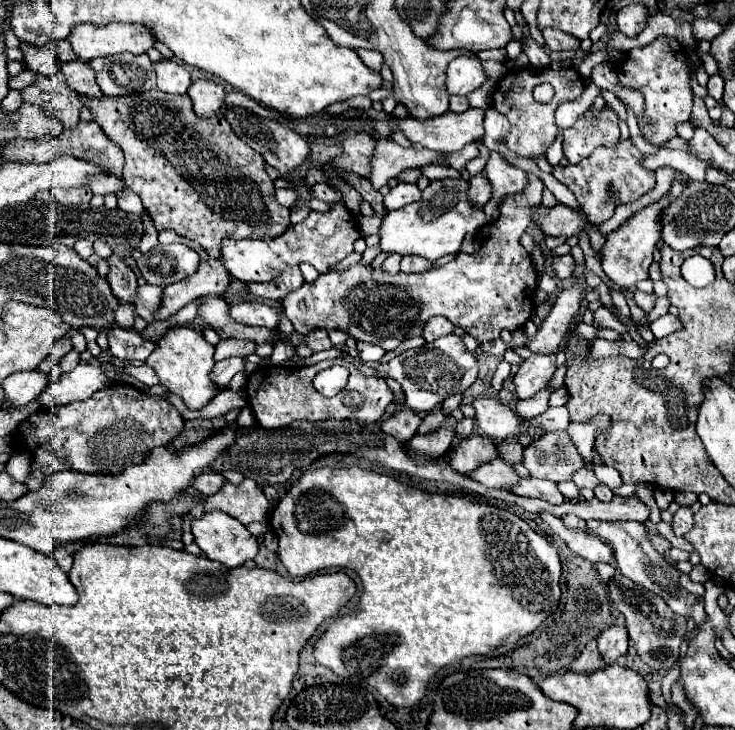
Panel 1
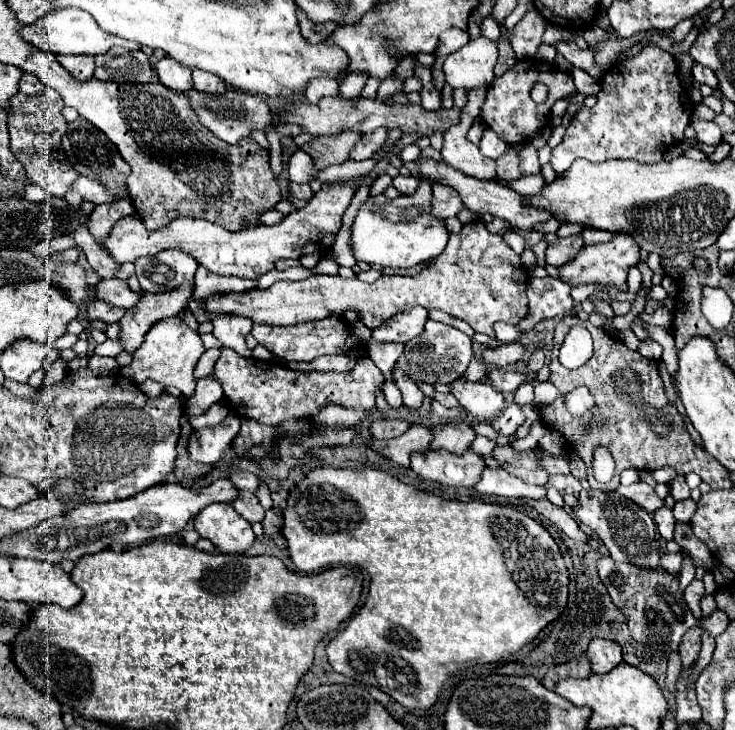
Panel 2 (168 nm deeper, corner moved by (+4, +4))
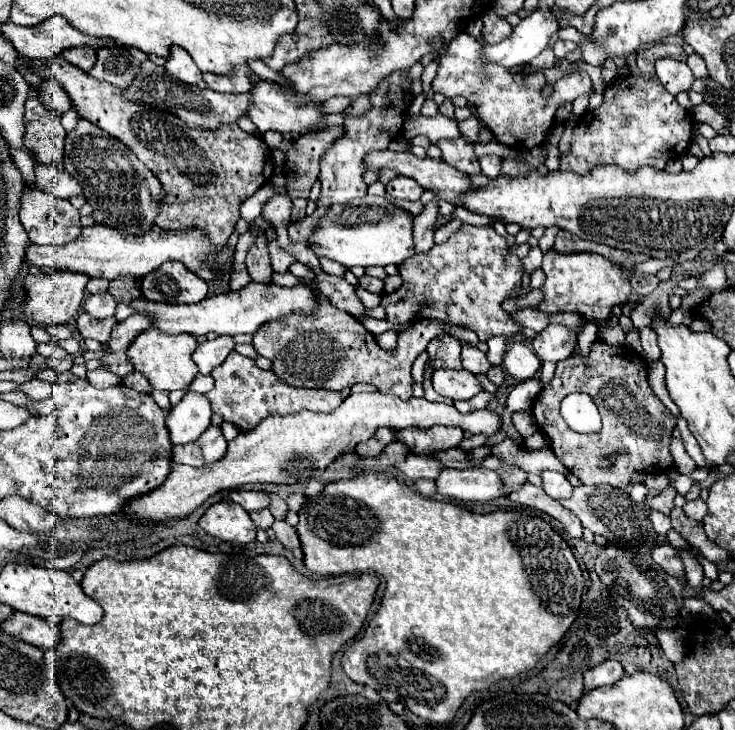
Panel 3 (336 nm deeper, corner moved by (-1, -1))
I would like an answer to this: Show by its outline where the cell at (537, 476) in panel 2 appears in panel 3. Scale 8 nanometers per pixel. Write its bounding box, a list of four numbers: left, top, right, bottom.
[482,456,526,494]

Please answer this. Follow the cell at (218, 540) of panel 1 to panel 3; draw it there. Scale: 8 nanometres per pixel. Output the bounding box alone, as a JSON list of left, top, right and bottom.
[200,500,256,544]

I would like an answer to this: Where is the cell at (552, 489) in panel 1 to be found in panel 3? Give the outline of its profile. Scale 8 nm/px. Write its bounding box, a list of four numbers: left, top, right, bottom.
[436,466,506,502]

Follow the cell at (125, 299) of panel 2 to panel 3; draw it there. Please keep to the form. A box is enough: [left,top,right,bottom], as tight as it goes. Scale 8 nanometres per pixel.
[84,292,116,320]

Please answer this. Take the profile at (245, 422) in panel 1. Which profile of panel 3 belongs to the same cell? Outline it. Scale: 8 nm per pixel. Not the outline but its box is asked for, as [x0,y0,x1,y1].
[172,426,228,466]

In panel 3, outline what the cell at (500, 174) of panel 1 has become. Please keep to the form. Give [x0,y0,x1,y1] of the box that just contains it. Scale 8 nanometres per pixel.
[436,138,478,174]

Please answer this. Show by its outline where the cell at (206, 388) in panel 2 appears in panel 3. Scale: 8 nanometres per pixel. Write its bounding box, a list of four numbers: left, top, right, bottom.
[166,392,212,444]

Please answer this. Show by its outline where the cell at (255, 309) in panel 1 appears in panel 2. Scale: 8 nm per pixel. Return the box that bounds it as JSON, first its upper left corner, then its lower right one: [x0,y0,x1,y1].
[211,315,253,357]

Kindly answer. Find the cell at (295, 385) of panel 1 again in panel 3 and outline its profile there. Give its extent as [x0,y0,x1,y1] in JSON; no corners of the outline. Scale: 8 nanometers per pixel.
[204,350,342,432]

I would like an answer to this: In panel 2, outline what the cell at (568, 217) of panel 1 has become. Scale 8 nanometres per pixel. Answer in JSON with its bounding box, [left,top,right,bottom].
[417,157,553,231]

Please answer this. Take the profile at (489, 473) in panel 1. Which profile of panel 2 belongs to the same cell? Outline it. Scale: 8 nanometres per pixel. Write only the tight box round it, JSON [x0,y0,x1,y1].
[411,451,485,487]

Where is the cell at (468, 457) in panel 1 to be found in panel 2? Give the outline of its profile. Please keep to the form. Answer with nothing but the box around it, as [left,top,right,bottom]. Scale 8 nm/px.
[431,423,477,455]

